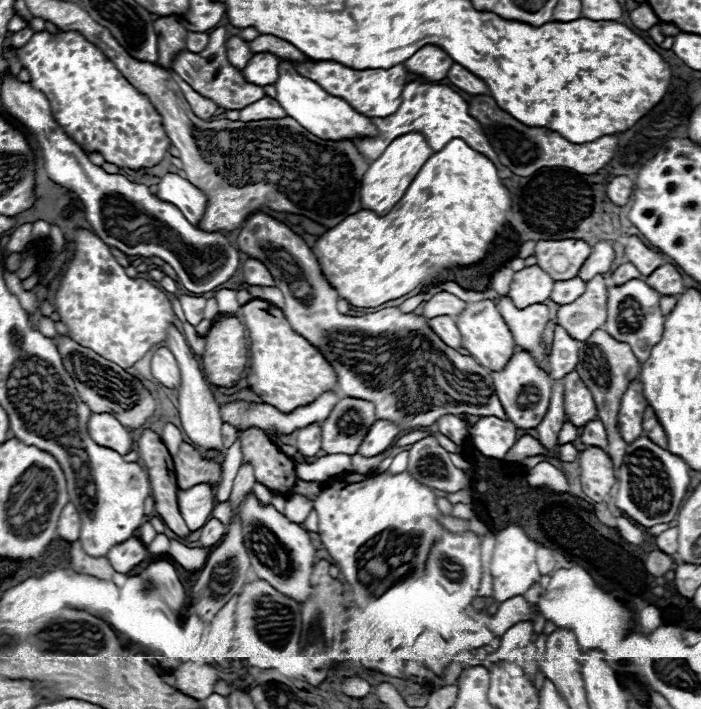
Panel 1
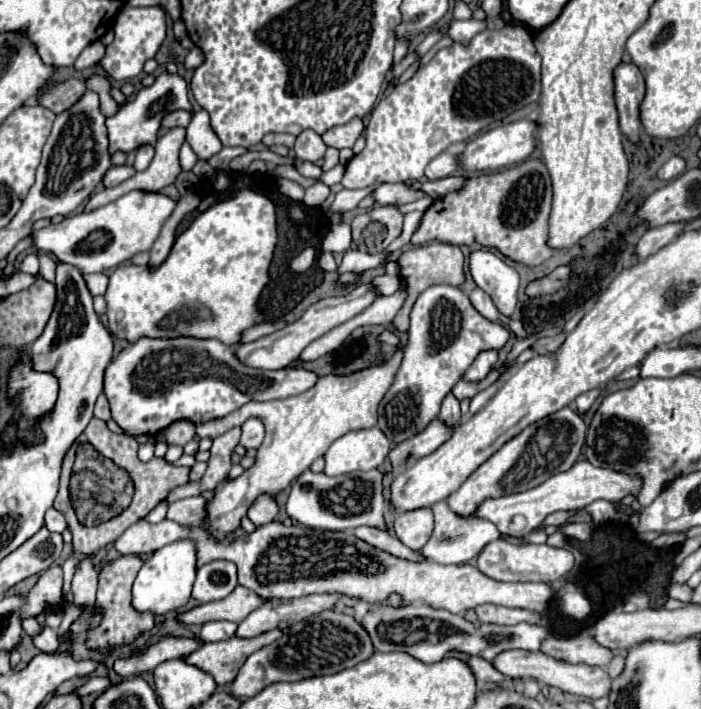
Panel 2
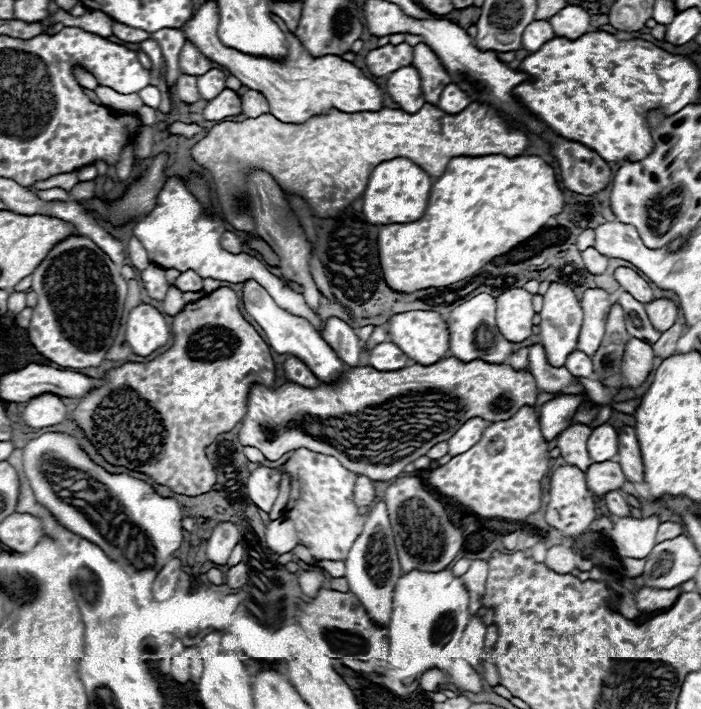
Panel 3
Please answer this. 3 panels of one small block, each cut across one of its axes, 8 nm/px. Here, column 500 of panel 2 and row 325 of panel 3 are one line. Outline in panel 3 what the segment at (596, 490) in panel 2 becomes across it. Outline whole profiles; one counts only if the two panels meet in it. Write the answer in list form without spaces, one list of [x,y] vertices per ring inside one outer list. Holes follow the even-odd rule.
[[[524,288],[506,290],[496,298],[496,326],[508,342],[522,342],[532,334],[532,294]]]

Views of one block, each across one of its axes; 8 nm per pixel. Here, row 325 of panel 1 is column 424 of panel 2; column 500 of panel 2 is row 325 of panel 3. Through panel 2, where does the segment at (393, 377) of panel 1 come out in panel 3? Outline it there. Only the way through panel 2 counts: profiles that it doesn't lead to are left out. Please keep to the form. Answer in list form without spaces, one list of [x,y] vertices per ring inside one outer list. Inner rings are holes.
[[[338,318],[326,320],[322,338],[326,338],[328,346],[338,354],[338,358],[342,358],[344,364],[348,364],[348,366],[360,364],[360,356],[362,356],[360,340],[354,334],[354,328],[350,328],[346,322],[342,322]]]

